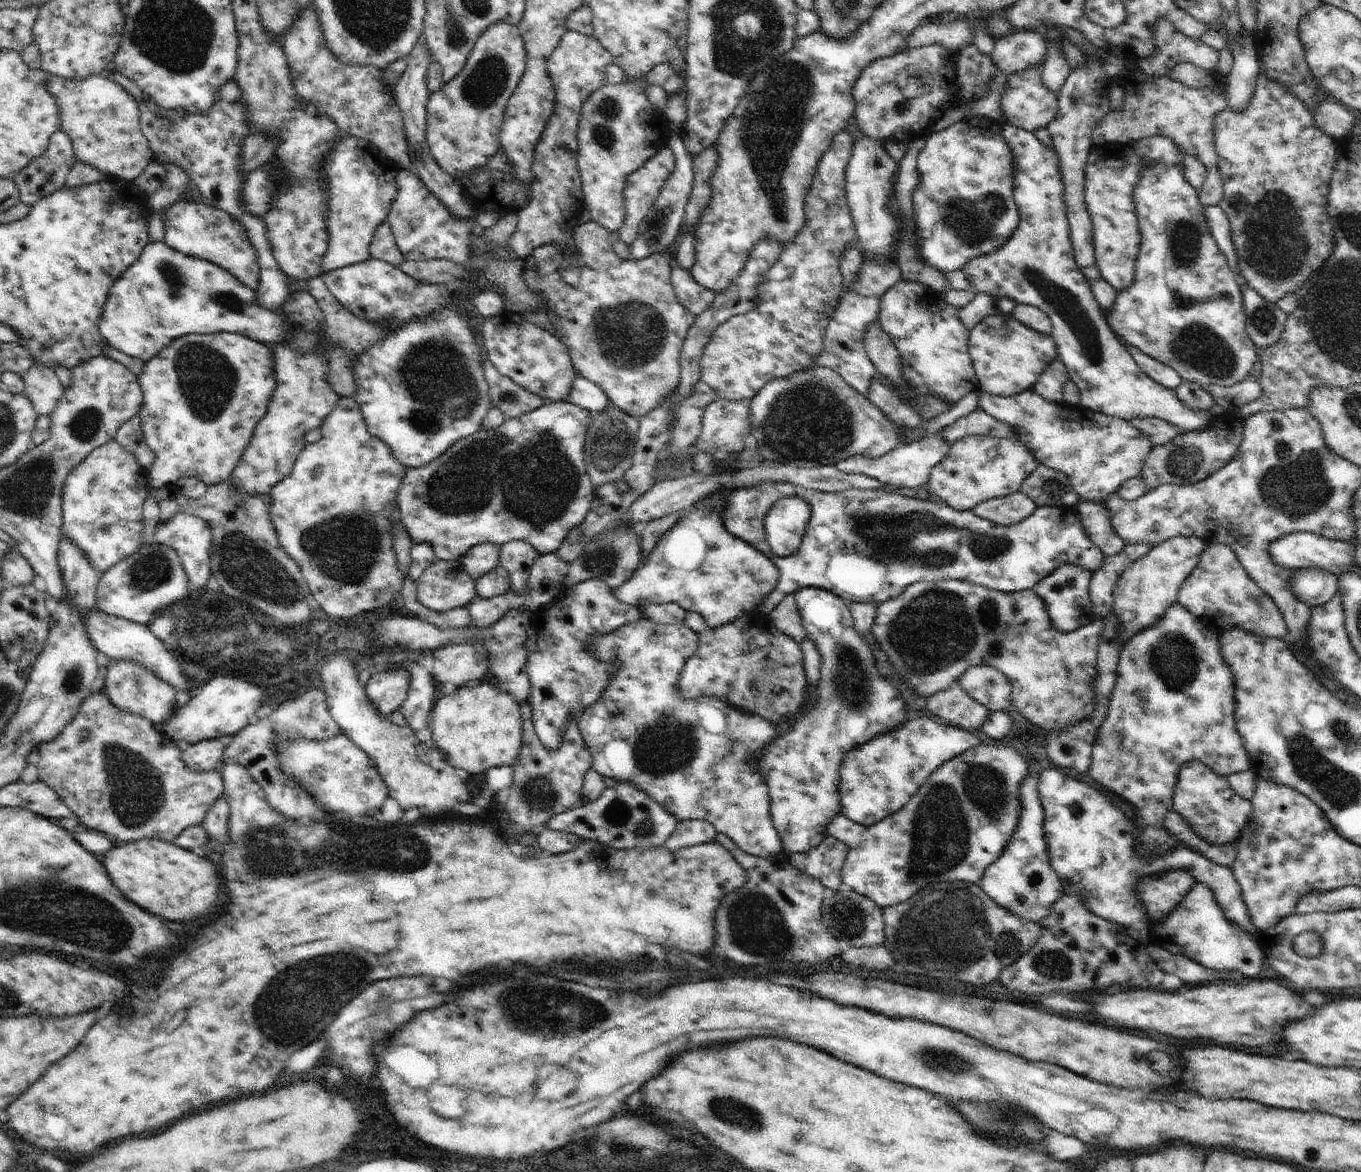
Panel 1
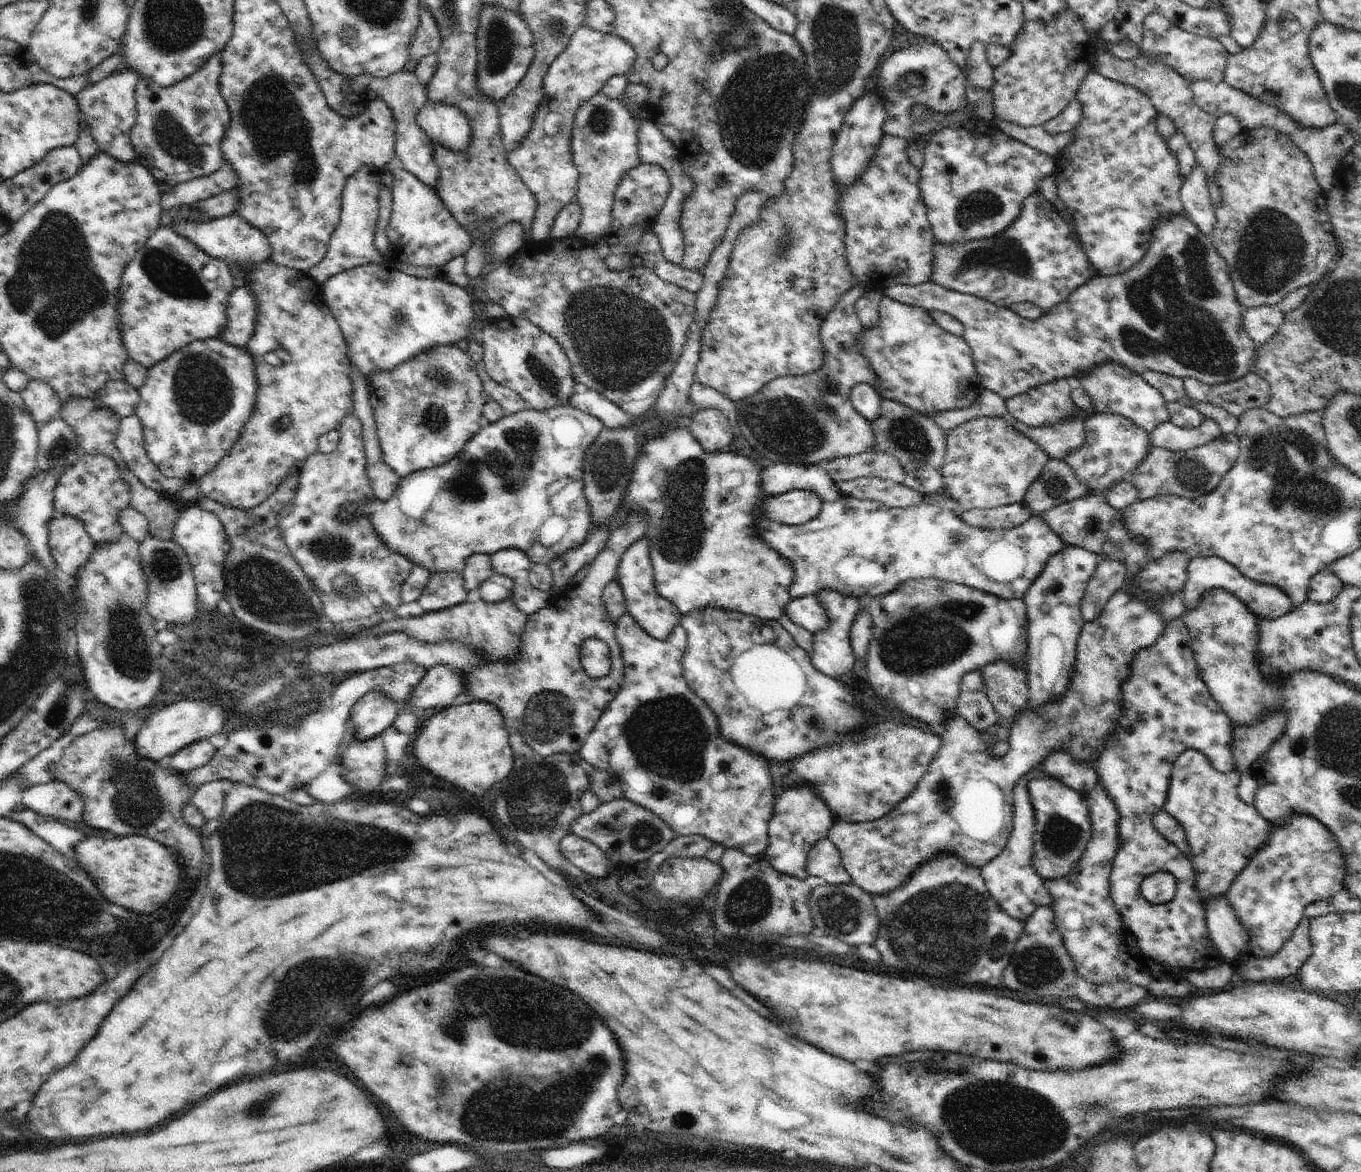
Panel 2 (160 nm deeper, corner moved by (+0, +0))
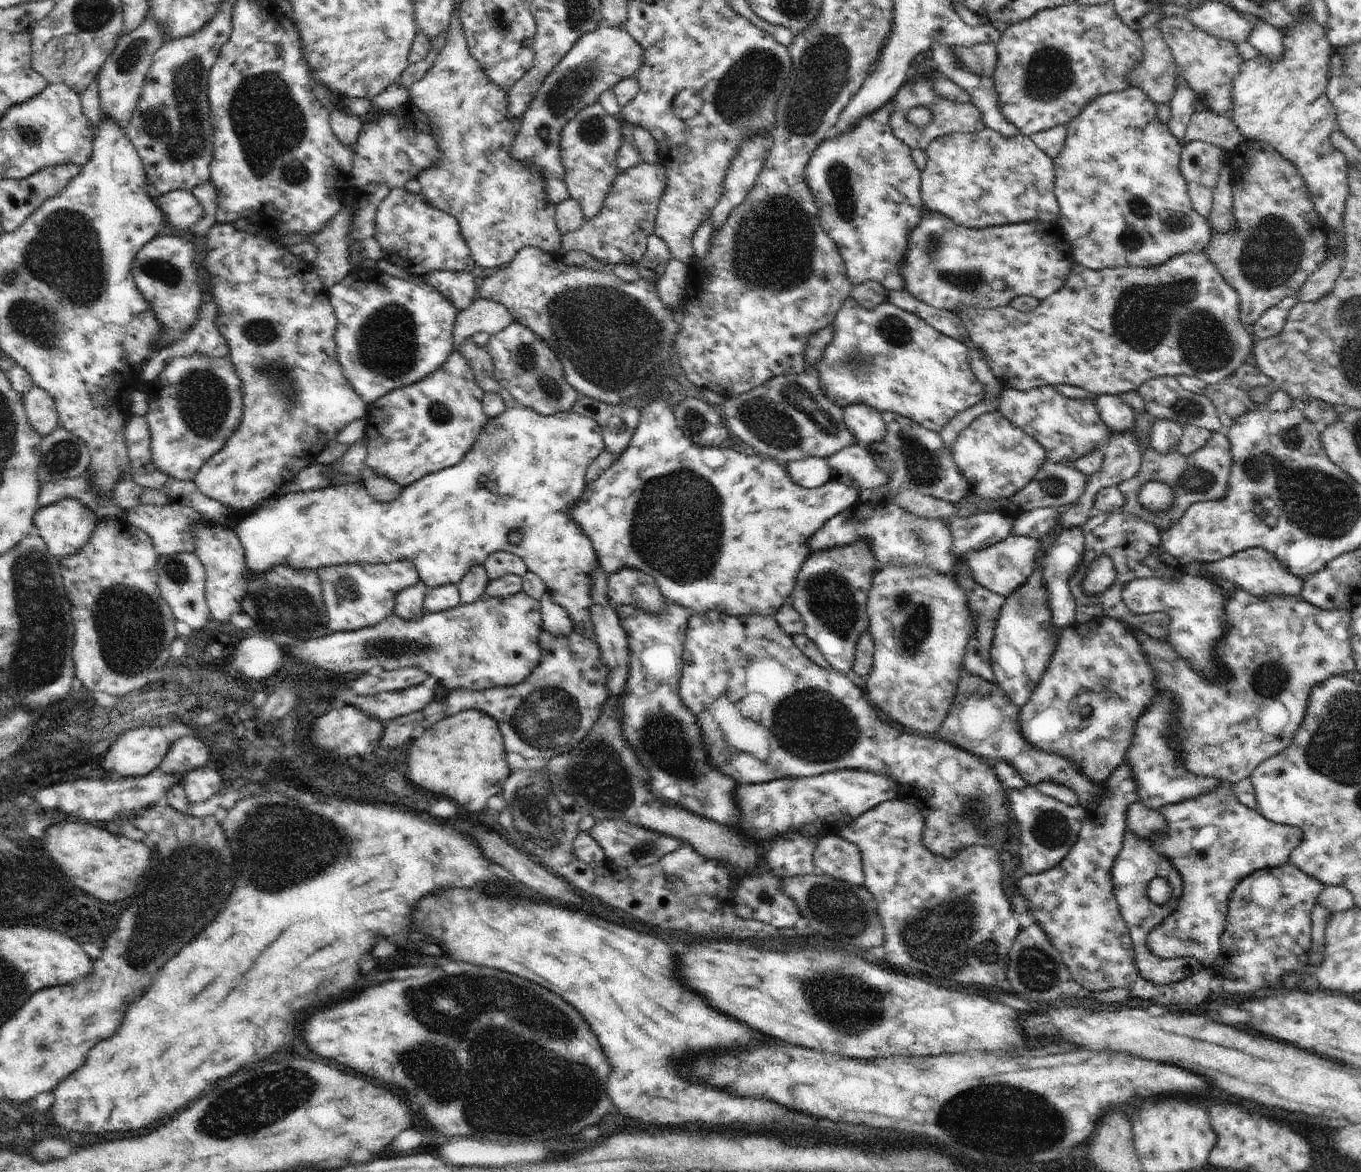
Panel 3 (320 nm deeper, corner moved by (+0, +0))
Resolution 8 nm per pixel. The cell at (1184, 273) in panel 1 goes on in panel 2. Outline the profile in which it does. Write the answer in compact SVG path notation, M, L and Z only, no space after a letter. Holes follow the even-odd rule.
M1184 213L1177 217L1157 221L1153 227L1152 236L1150 248L1136 266L1133 266L1126 272L1110 276L1094 275L1088 282L1081 284L1078 289L1073 290L1073 293L1065 301L1054 305L1053 309L1043 311L1037 319L1030 320L1022 318L1010 308L996 306L994 303L988 302L986 299L979 299L974 295L954 292L946 287L931 283L930 281L912 286L892 285L884 290L884 293L886 297L890 297L896 302L917 306L927 311L948 313L950 316L956 318L956 320L959 320L964 327L961 337L968 343L970 350L973 352L974 364L981 383L984 388L999 394L1004 400L1011 399L1016 395L1025 393L1027 390L1057 381L1058 379L1068 379L1074 382L1075 377L1082 377L1090 373L1095 367L1100 367L1108 361L1120 365L1121 367L1126 367L1132 373L1136 373L1140 376L1144 371L1154 371L1178 377L1179 379L1195 378L1200 382L1212 386L1232 382L1246 376L1246 373L1252 370L1257 348L1255 347L1255 342L1250 338L1250 335L1244 330L1242 316L1244 306L1238 302L1234 285L1229 275L1228 265L1224 258L1216 252L1214 245L1211 243L1210 236L1206 236L1200 232L1199 228L1190 221Z

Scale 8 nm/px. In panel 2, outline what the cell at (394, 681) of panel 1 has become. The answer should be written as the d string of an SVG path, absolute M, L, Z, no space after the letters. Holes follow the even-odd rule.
M372 691L352 706L348 731L352 733L354 741L362 742L380 735L383 730L392 726L397 716L397 703L380 691Z

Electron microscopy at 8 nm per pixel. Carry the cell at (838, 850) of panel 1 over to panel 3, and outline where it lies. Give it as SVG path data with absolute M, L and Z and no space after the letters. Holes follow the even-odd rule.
M839 834L826 835L818 840L813 859L817 874L856 886L865 881L859 846Z

